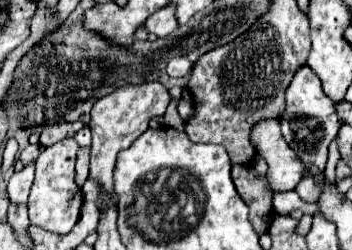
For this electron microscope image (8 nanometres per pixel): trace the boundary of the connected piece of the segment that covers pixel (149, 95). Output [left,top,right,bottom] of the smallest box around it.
[89,82,171,192]

